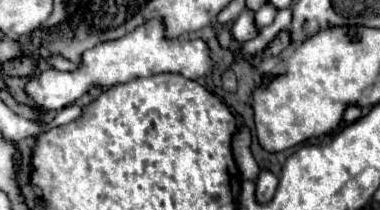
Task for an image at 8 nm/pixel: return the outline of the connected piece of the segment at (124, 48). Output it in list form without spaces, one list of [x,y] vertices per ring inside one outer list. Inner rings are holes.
[[[154,17],[134,31],[126,33],[120,39],[104,41],[102,45],[94,45],[84,51],[82,61],[76,71],[56,71],[46,69],[38,75],[32,75],[24,85],[24,93],[34,101],[34,105],[42,111],[60,111],[66,105],[72,105],[92,87],[112,87],[118,83],[128,83],[136,77],[148,77],[156,73],[180,73],[188,79],[200,79],[208,75],[212,67],[210,49],[202,39],[168,39],[164,35],[162,17]]]

